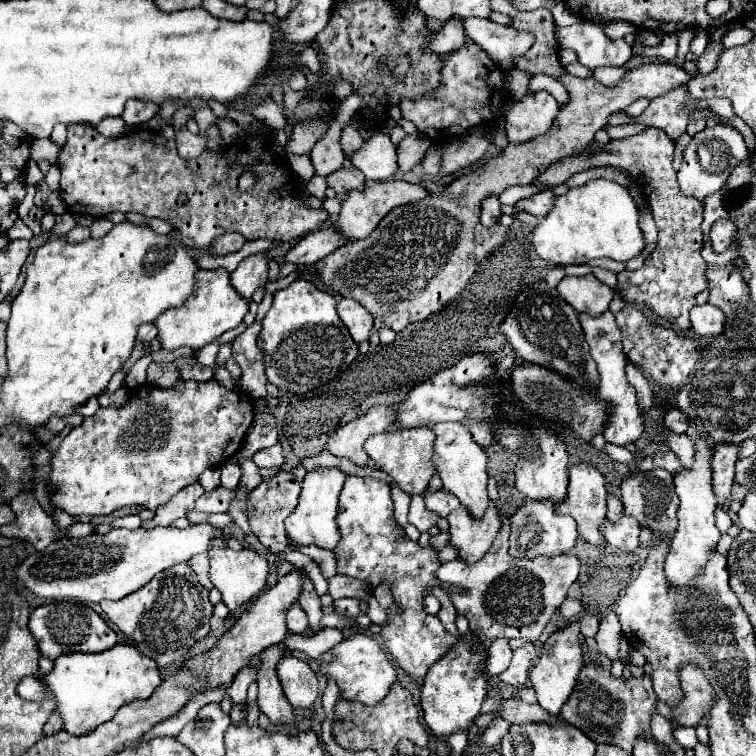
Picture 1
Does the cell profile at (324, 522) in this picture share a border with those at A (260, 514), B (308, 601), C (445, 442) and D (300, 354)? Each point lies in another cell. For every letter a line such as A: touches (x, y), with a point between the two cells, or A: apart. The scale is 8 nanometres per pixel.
A: touches (294, 509)
B: apart
C: apart
D: apart

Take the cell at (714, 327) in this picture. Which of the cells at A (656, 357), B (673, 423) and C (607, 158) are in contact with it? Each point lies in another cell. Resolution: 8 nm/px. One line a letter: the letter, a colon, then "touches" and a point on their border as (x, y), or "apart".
A: touches (698, 335)
B: apart
C: touches (689, 317)

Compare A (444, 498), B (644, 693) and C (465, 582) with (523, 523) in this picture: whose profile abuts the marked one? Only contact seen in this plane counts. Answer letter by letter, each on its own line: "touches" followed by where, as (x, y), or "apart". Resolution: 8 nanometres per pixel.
A: apart
B: apart
C: touches (526, 556)

